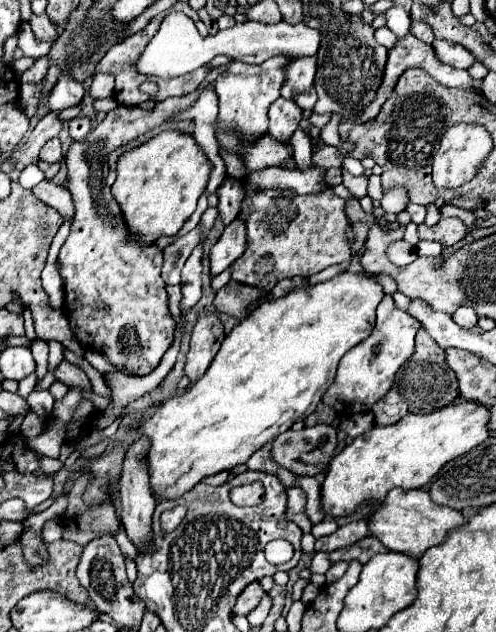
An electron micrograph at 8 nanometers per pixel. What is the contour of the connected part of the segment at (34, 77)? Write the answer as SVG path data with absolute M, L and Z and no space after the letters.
M47 56L37 58L35 64L19 76L19 80L21 80L21 84L39 84L45 76L45 70L47 70Z

